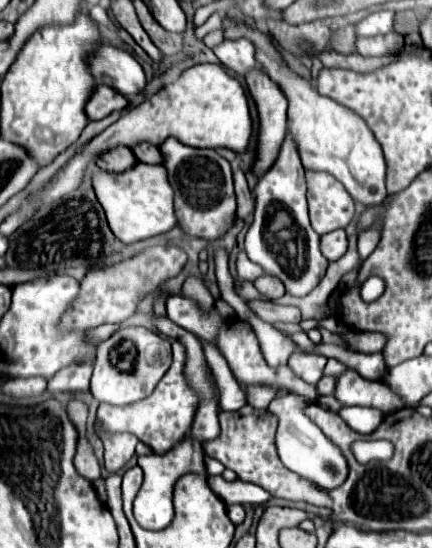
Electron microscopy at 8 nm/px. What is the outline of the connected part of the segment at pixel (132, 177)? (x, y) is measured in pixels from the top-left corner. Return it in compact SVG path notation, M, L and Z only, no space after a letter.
M139 162L133 168L129 168L129 172L119 172L119 174L95 170L91 182L99 204L105 208L109 228L123 244L139 242L177 226L173 210L173 190L169 186L167 170L163 166L153 166L153 164L149 166Z

